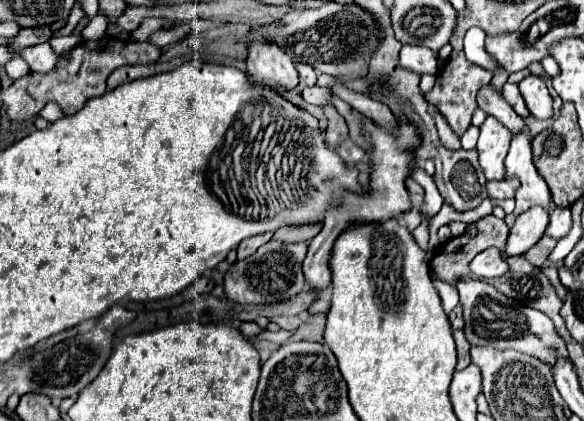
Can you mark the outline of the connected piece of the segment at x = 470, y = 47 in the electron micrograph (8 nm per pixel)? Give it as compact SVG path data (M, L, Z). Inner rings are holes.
M470 28L466 32L466 36L464 36L464 52L466 52L466 58L472 60L472 62L476 62L476 64L480 64L482 68L486 68L490 72L504 70L500 66L500 62L486 52L484 40L486 40L486 34L480 28Z

